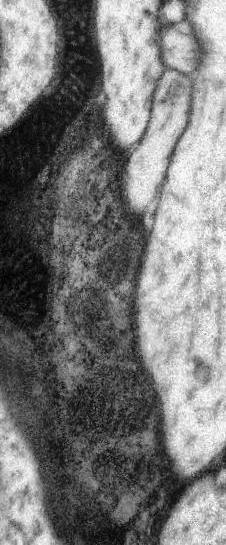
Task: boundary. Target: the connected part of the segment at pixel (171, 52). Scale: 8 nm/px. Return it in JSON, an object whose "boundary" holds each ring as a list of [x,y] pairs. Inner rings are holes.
{"boundary":[[[188,22],[160,26],[160,54],[164,66],[180,70],[182,74],[192,74],[198,64],[198,46],[192,38],[192,28]]]}

